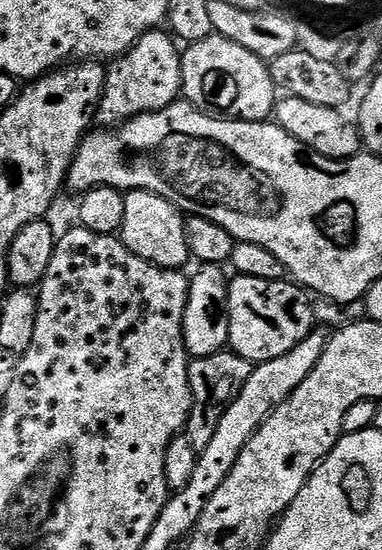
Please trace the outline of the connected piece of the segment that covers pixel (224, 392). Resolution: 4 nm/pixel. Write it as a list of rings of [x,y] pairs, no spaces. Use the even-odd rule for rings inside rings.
[[[225,348],[219,354],[192,358],[188,363],[188,379],[192,393],[192,414],[188,417],[186,437],[190,440],[190,448],[198,452],[214,440],[214,431],[218,429],[218,420],[226,412],[226,408],[242,392],[242,384],[250,380],[250,372],[254,363]]]

